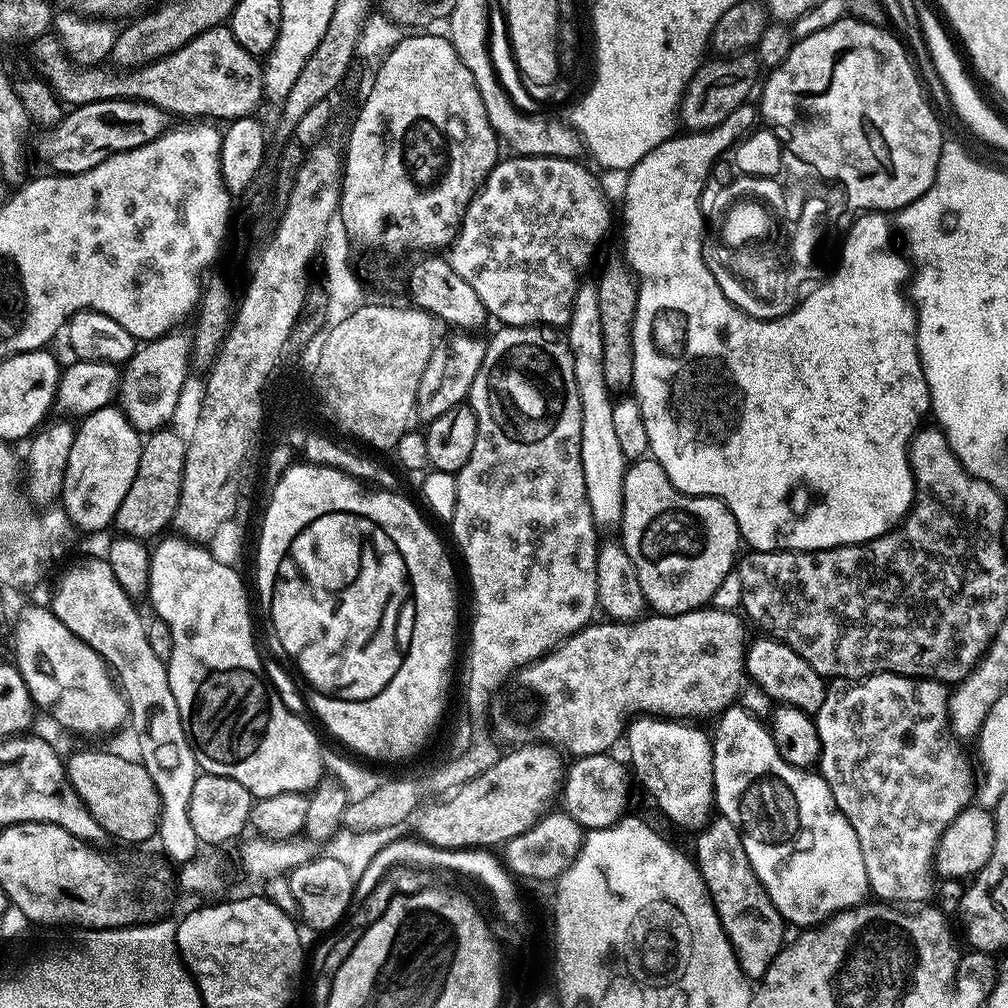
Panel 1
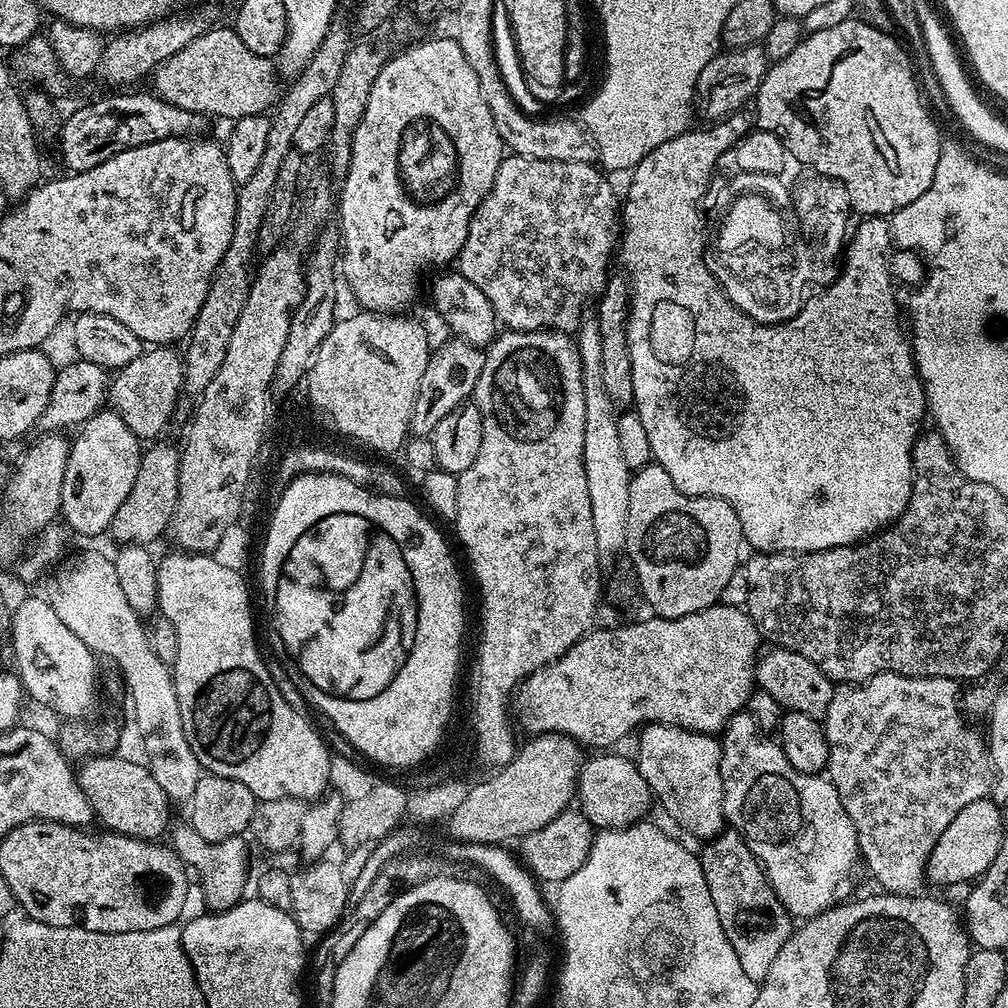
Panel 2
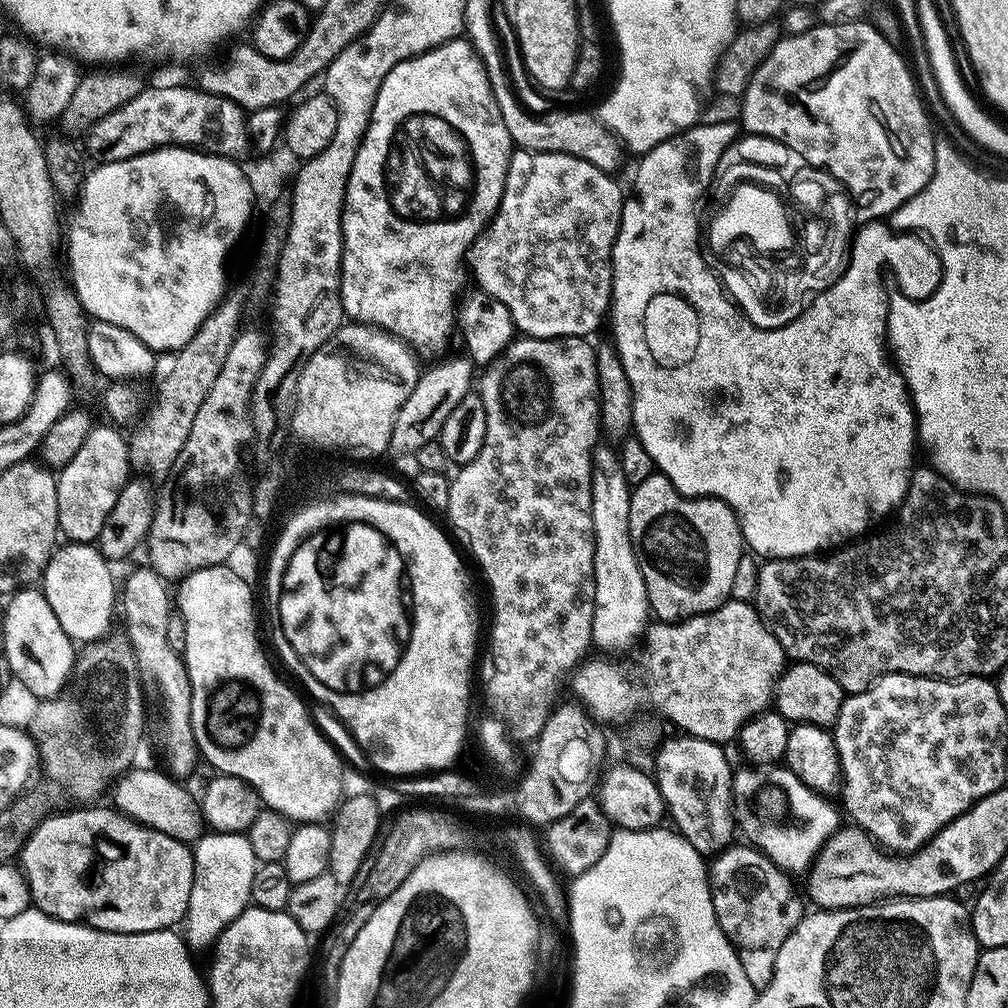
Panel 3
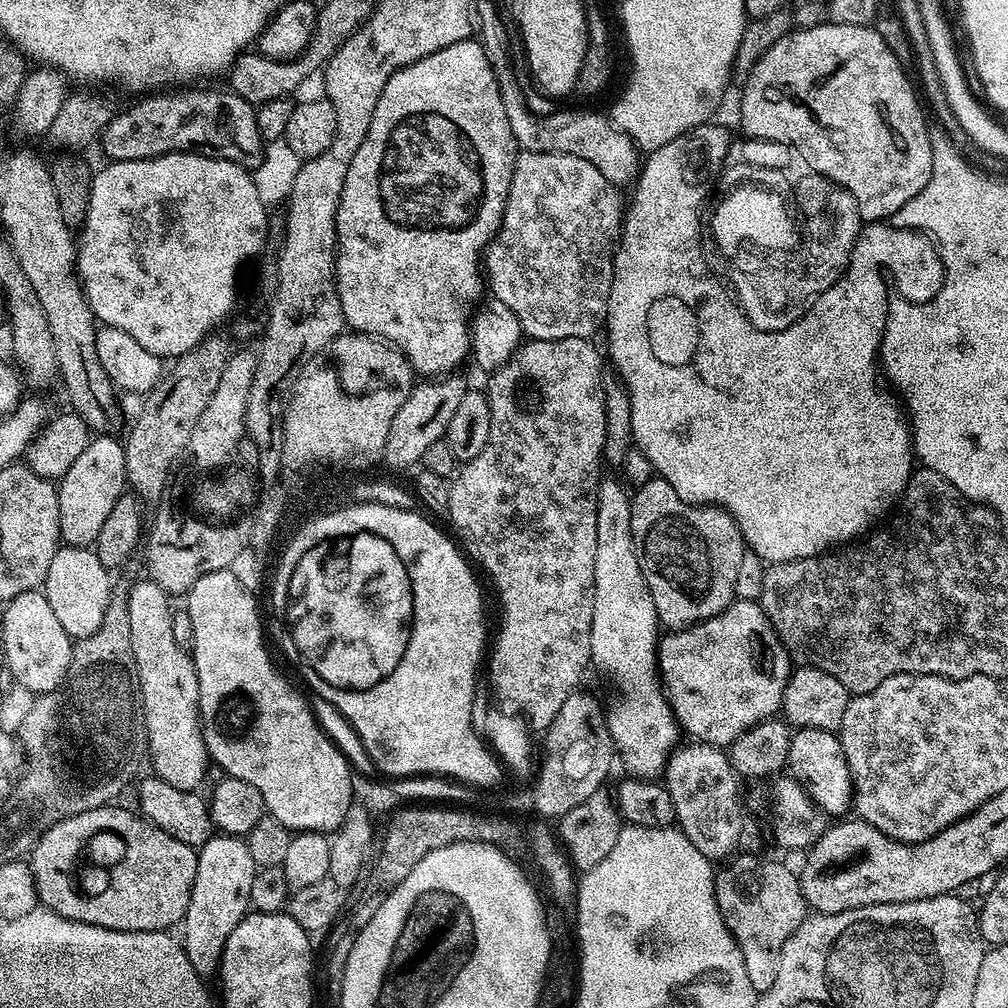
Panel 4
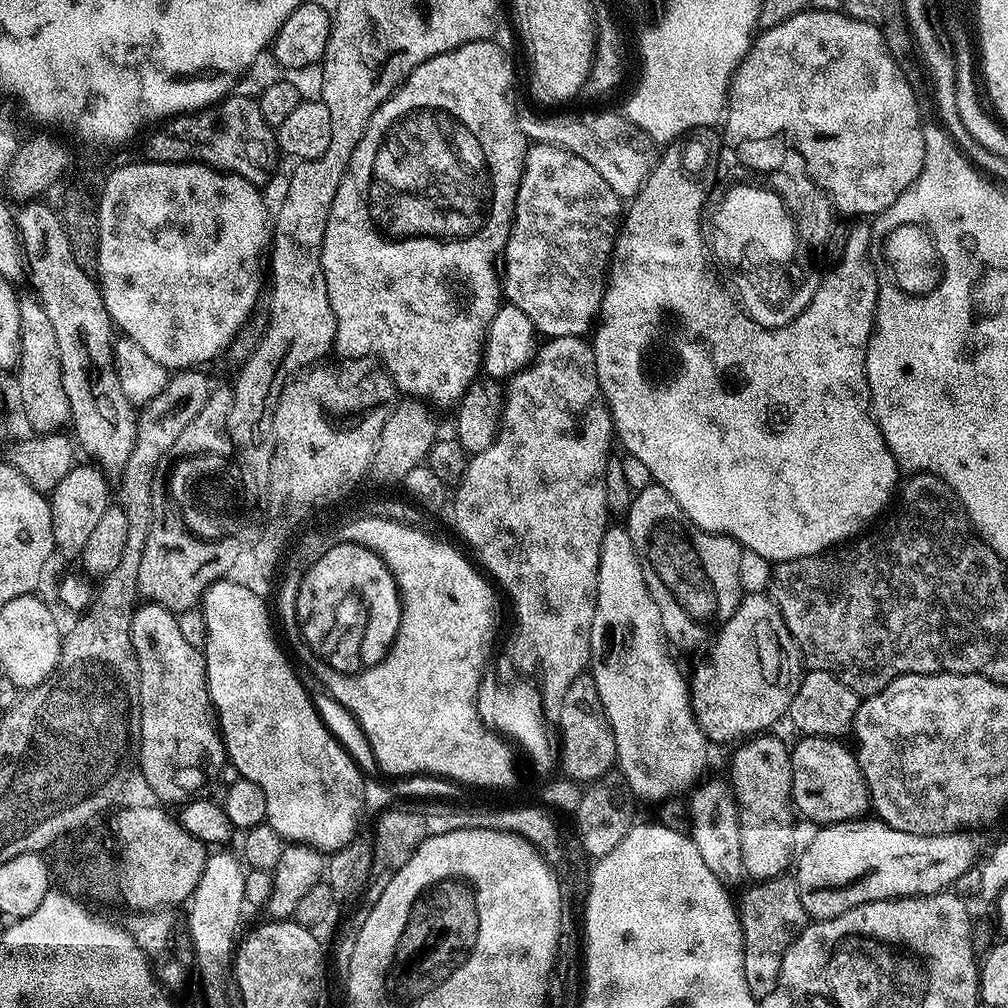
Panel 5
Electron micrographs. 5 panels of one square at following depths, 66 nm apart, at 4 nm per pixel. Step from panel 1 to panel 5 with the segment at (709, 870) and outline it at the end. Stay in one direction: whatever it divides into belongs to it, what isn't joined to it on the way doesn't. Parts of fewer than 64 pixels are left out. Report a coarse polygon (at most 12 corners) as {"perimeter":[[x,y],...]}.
{"perimeter":[[791,875],[738,896],[746,986],[778,986],[782,958],[809,923]]}

